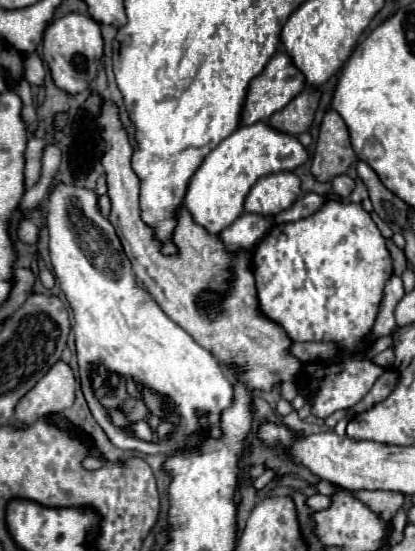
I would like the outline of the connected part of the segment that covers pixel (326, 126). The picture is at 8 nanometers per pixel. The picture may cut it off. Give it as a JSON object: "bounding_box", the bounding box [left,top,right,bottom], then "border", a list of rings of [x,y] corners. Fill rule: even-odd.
{"bounding_box":[311,110,357,182],"border":[[[329,110],[323,116],[319,130],[317,150],[311,166],[313,176],[321,182],[331,182],[335,176],[345,174],[347,168],[355,162],[355,158],[357,156],[351,148],[347,124],[335,110]]]}

